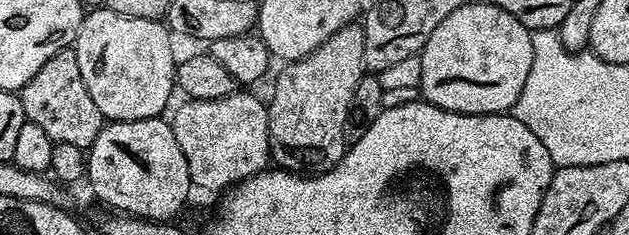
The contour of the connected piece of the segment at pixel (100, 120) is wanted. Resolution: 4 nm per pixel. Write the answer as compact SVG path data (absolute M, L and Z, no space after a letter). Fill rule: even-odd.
M72 47L59 50L55 58L47 58L39 74L35 74L31 82L22 86L19 95L23 102L25 119L40 126L53 139L54 144L79 146L88 150L107 123L105 115L91 99L91 94L87 94L87 82L83 82L79 58Z

